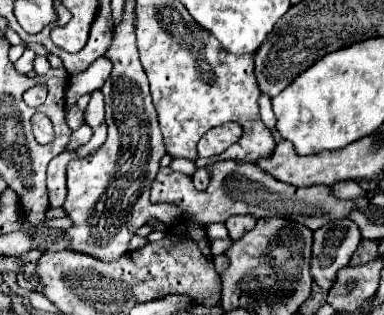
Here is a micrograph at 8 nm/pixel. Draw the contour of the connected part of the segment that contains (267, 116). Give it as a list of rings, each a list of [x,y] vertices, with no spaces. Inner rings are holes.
[[[264,93],[260,97],[260,115],[262,115],[264,125],[274,133],[276,131],[276,117],[274,117],[274,111],[272,111],[272,105],[270,105],[270,97],[264,95]]]

